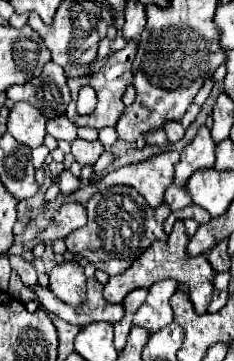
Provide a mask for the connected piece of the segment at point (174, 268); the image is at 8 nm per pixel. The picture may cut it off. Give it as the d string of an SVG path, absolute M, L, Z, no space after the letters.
M182 220L174 222L174 228L168 236L166 242L156 242L152 244L152 248L148 248L148 252L144 252L136 264L132 264L132 268L128 268L128 272L122 272L120 276L112 276L106 286L104 286L104 298L112 304L120 304L124 300L124 296L128 292L132 292L134 288L150 288L154 282L164 280L164 278L174 278L180 284L184 284L188 288L188 296L192 298L194 310L198 314L204 314L210 300L212 300L212 292L214 292L214 268L208 264L206 256L188 256L186 252L186 244L188 244L188 234L184 230Z

